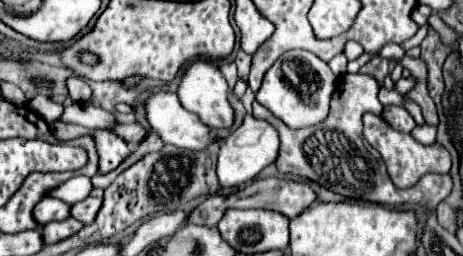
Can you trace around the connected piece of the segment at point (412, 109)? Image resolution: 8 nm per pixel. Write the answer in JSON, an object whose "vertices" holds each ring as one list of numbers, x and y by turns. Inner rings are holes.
{"vertices":[[403,94,404,108,412,115,418,125,425,124,423,119,421,108,412,100,407,97,407,94]]}

